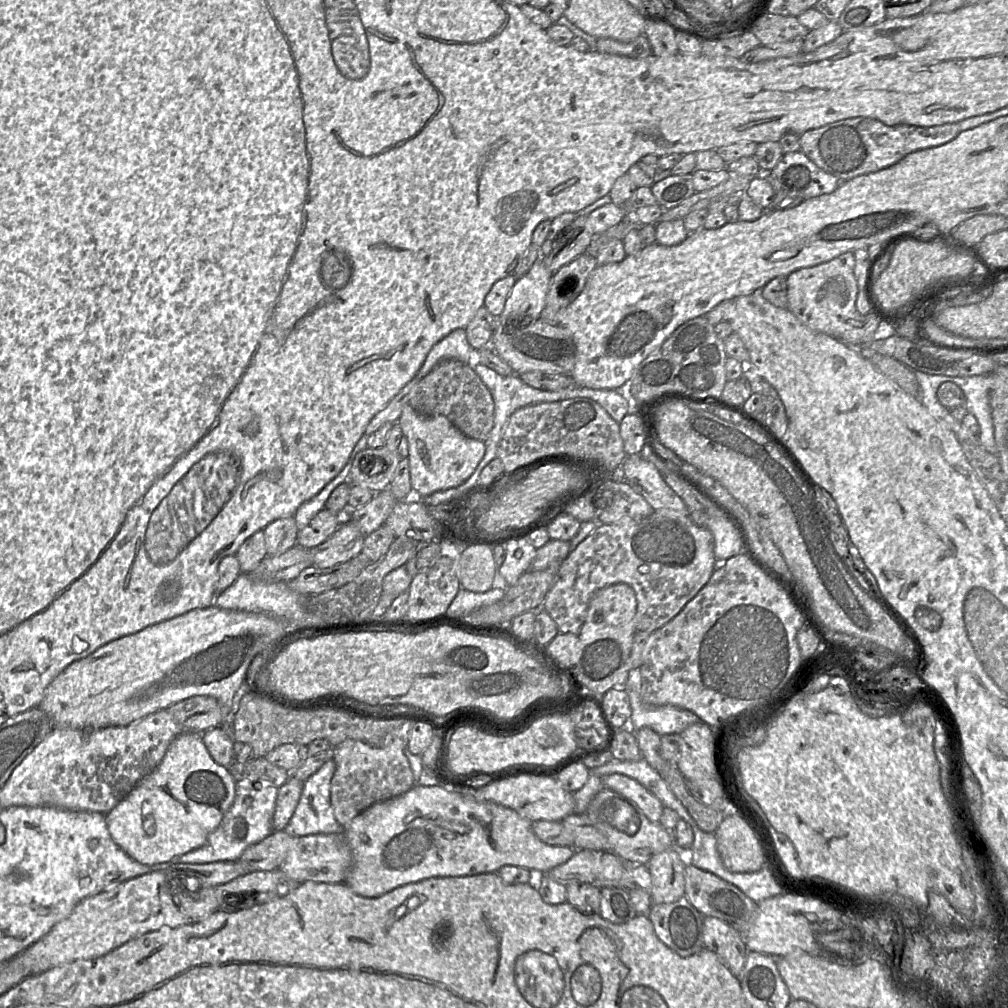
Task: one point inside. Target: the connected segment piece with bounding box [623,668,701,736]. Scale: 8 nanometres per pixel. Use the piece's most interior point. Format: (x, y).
(664, 719)

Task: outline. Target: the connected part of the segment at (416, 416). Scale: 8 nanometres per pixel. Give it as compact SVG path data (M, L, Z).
M406 405L397 421L408 442L412 488L424 497L463 484L475 471L485 454L485 443L465 436L442 415L422 415Z

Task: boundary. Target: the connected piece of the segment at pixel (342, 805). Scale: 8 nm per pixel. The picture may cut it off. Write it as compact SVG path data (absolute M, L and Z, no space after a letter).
M404 721L399 728L385 735L381 742L371 744L359 739L347 739L333 747L332 760L336 769L331 780L330 801L341 826L373 804L404 794L415 786L415 778L405 755L411 728L412 723Z

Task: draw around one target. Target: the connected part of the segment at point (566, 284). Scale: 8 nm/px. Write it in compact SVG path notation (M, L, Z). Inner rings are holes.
M583 253L555 272L540 319L550 324L560 324L563 312L581 293L596 267L596 258Z

